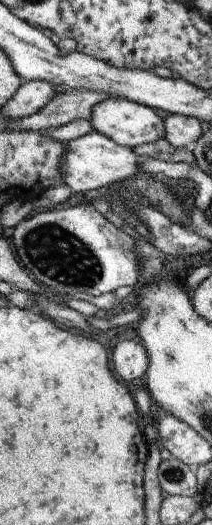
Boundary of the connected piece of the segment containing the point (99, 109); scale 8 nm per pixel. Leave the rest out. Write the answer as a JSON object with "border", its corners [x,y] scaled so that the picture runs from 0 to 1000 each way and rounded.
{"border":[[[519,183],[486,194],[458,196],[434,206],[420,232],[434,236],[429,242],[462,253],[533,265],[557,276],[608,282],[637,282],[778,261],[778,230],[745,223],[736,210],[684,200],[651,200],[651,196],[604,187]]]}

